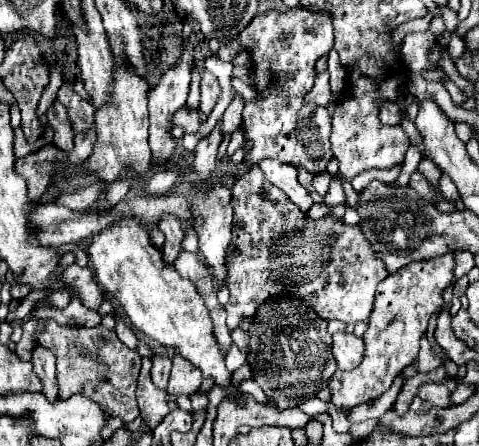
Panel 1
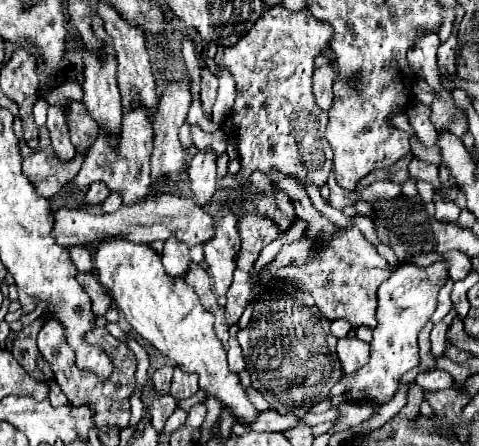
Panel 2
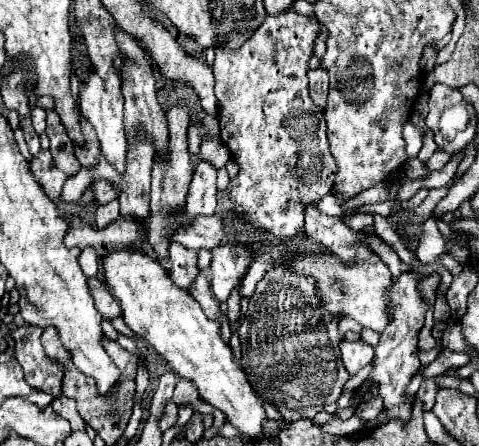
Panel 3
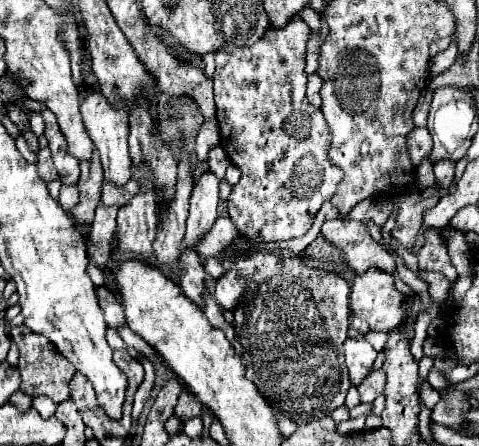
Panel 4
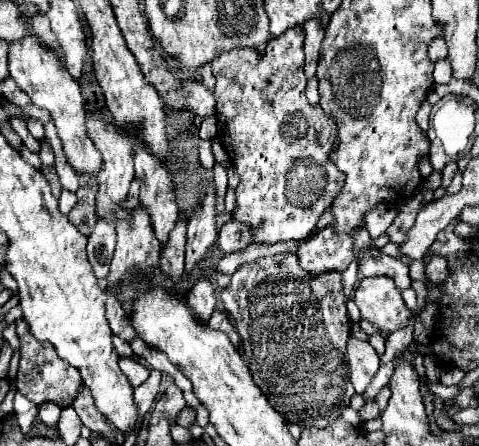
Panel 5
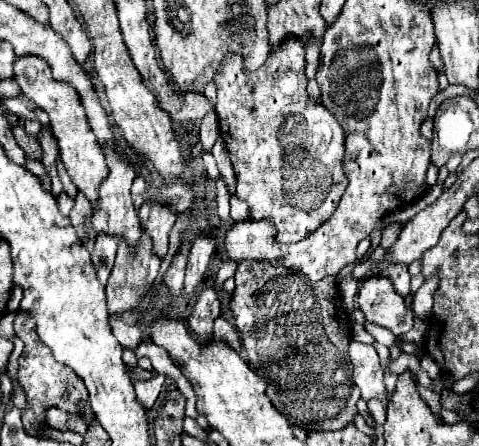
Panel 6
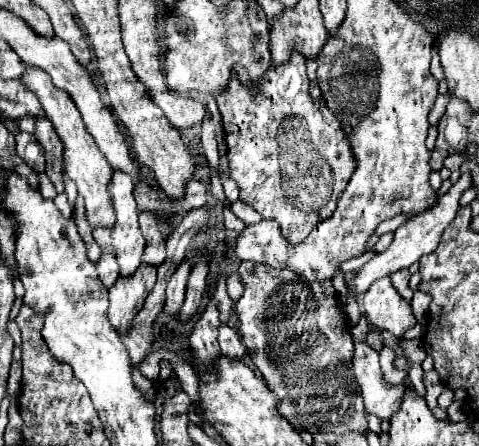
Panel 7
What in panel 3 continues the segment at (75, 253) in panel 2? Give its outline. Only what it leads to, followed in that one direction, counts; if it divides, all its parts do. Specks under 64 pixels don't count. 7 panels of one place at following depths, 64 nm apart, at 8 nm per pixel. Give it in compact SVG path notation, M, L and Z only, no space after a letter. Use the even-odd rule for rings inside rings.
M86 247L82 249L81 254L78 258L80 267L86 277L92 278L97 277L99 273L99 257L96 255L96 251L92 247ZM97 257L97 260L96 260Z

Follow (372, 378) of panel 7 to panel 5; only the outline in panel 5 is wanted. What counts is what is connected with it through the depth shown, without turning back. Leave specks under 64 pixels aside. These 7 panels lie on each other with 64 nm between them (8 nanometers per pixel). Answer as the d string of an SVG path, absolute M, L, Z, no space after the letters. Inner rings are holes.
M350 338L348 340L348 364L350 364L350 380L356 388L356 394L364 394L380 368L376 350L368 342Z

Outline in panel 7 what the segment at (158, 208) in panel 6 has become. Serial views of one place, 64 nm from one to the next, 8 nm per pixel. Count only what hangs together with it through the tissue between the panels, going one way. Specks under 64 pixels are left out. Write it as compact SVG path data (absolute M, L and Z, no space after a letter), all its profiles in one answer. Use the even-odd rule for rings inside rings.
M150 212L140 214L140 230L146 238L146 250L142 256L144 266L162 266L166 260L166 242L160 236L160 230L156 228L156 220L152 220Z

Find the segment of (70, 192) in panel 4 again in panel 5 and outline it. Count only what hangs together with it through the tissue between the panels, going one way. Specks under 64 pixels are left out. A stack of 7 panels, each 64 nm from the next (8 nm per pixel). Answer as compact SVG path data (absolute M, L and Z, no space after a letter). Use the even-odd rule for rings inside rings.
M62 190L62 194L60 194L60 212L68 214L74 206L76 206L76 194L72 194L68 190Z

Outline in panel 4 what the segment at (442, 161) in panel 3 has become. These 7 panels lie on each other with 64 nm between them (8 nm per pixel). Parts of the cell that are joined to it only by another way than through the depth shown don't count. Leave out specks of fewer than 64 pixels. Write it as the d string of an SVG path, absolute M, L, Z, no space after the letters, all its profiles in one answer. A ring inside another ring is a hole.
M444 160L440 164L434 164L434 174L436 174L436 182L440 188L448 188L452 184L454 170L456 170L456 164L452 164L452 160Z

